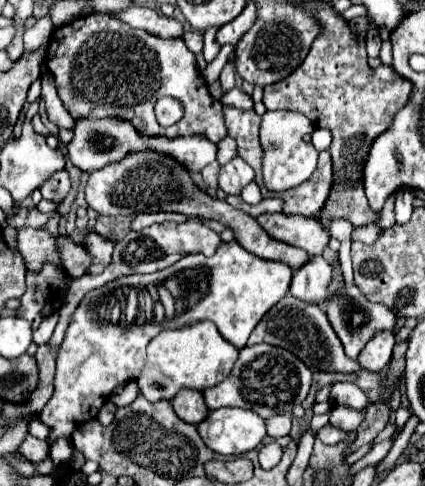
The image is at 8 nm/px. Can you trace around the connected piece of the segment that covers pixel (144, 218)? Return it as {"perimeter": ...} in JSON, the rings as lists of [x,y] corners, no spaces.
{"perimeter":[[[138,213],[138,217],[134,219],[132,227],[136,231],[152,225],[152,223],[164,223],[164,221],[184,221],[186,215],[180,215],[180,213]]]}

